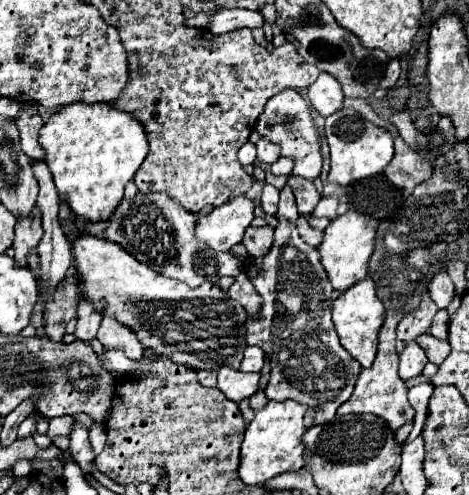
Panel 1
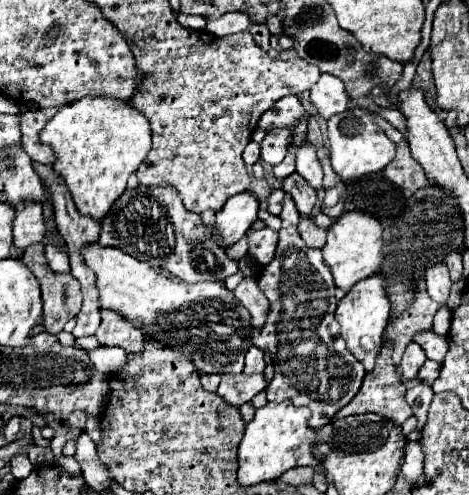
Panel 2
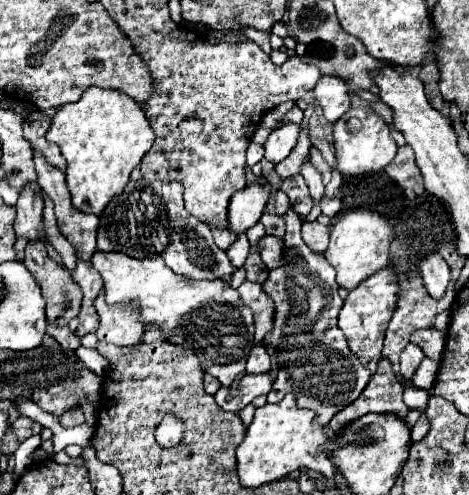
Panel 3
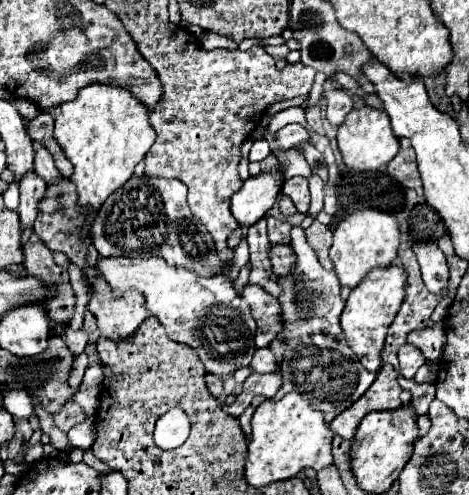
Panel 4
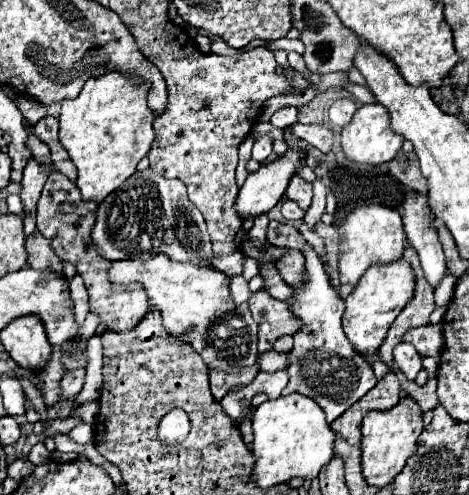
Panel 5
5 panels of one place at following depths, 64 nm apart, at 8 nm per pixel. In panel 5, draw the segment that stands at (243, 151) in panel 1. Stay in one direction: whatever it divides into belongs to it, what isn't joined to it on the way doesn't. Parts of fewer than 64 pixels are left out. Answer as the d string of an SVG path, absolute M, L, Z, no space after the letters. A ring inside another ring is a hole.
M268 136L256 138L254 140L254 148L252 148L252 160L264 162L270 154L272 154L272 140Z

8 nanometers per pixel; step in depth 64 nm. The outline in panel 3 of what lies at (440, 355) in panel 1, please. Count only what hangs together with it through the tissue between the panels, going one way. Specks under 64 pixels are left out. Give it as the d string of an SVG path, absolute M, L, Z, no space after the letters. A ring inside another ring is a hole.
M428 328L428 330L416 330L412 336L410 336L410 342L420 346L422 352L430 358L430 360L436 360L440 362L442 356L444 356L444 350L446 350L446 338L434 330L434 328Z

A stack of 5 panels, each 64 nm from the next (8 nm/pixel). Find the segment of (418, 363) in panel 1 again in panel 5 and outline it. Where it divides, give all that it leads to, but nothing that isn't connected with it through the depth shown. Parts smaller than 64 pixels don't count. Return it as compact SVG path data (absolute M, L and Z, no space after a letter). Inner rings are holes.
M402 342L394 348L394 360L408 380L414 380L416 374L422 370L422 356L408 342Z

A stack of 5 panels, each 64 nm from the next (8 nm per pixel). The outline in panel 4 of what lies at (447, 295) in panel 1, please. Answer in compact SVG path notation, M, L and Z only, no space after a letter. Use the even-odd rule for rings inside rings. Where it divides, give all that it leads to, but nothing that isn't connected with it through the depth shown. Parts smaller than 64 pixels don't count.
M416 242L414 244L414 254L418 258L418 264L422 268L422 280L426 288L440 296L442 290L446 288L448 282L448 264L440 248L432 242Z

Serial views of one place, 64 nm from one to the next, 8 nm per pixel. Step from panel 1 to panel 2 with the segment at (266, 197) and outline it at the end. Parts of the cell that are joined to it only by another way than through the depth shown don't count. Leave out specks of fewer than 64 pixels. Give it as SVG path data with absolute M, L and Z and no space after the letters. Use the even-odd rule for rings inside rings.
M272 190L270 196L268 196L268 212L270 214L280 214L280 208L282 208L282 198L284 198L284 192L282 190Z

